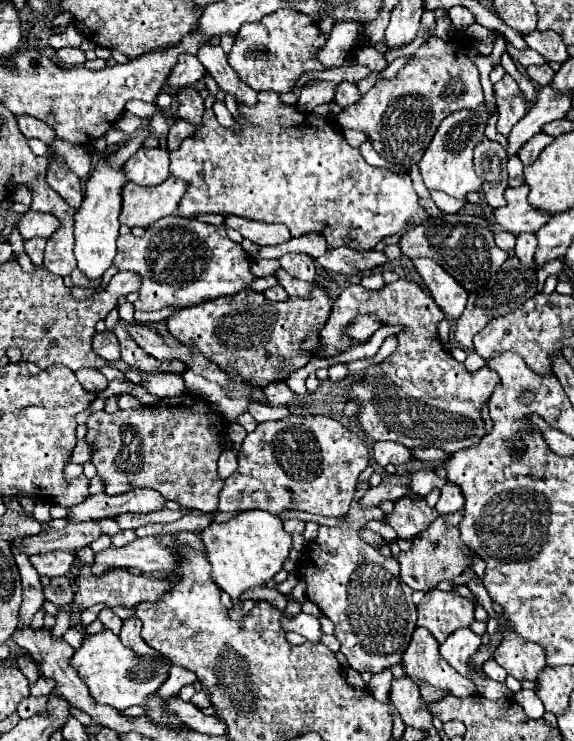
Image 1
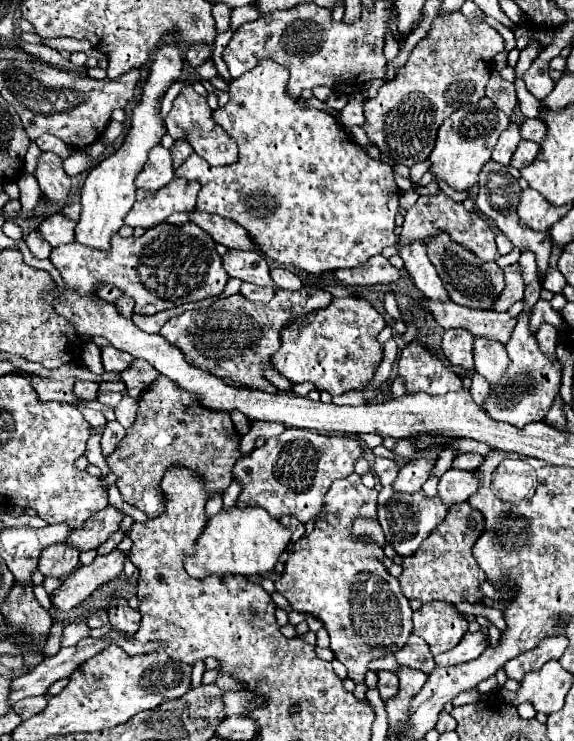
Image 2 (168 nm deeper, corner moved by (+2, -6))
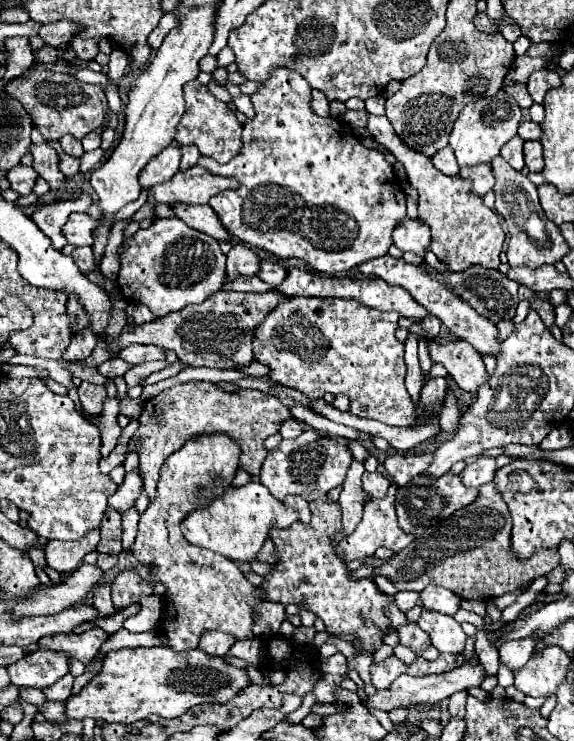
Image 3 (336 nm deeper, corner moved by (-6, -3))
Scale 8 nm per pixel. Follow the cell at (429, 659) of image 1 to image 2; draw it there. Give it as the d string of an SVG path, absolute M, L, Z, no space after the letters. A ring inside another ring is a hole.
M416 635L408 637L404 649L398 649L394 657L396 657L396 661L398 661L400 665L418 669L418 671L422 671L422 673L430 673L430 671L436 667L428 645L426 645L420 637L416 637Z

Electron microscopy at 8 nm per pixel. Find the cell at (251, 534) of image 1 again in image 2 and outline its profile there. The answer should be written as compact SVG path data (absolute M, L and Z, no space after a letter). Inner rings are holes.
M234 505L208 519L202 535L196 539L194 553L184 557L186 571L196 579L204 579L210 573L266 573L274 569L278 557L290 543L290 537L292 531L270 517L266 509Z

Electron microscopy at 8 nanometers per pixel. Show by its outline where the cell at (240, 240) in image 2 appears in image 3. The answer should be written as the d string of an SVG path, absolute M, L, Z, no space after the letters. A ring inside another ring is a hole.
M204 204L204 206L172 206L172 210L190 228L196 228L220 242L232 242L232 236L228 234L224 224L220 224L220 218L216 218L214 210L208 204Z

